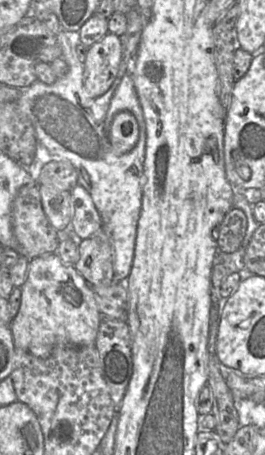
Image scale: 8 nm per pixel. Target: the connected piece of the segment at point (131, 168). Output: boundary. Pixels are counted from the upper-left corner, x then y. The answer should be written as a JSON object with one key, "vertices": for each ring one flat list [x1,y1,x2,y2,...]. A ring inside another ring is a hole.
{"vertices":[[61,30,59,32,59,34,57,35,56,39,57,39,57,43,60,46,61,51,62,51,61,58,63,58,65,60,65,62,67,63,67,65,69,67,68,72,63,77,57,78,53,84,45,84,37,79,37,81,35,81,32,85,30,85,29,87,27,87,26,89,24,89,20,92,19,98,17,100,17,104,20,108,20,110,22,111,22,113,32,123,39,144,47,149,52,160,67,161,76,169,76,171,78,173,78,184,83,186,89,192,90,196,92,197,94,205,95,205,96,209,98,210,98,212,101,216,101,219,102,219,102,228,110,239,110,242,111,242,111,245,113,248,113,267,114,267,114,274,116,275,116,280,124,281,126,283,126,280,131,272,131,268,132,268,132,264,133,264,135,246,136,246,136,237,137,237,137,226,138,226,138,221,140,218,141,207,142,207,143,181,141,181,142,177,140,177,140,176,141,176,141,172,142,172,142,167,144,167,144,158,145,158,145,149,146,149,146,147,144,147,144,144,146,144,145,143,146,137,141,137,141,131,139,131,138,142,137,142,136,146,128,153,117,154,113,150,113,148,109,142,109,139,107,138,106,133,105,133,105,117,106,117,107,111,109,109,110,102,113,98,113,95,120,84,121,77,117,77,117,79,114,81,111,88,105,94,103,94,102,96,97,97,97,98,91,98,90,96,88,96,88,94,85,90,85,87,84,87,84,64,78,60,75,52,70,47,68,38,66,36,66,31]]}

